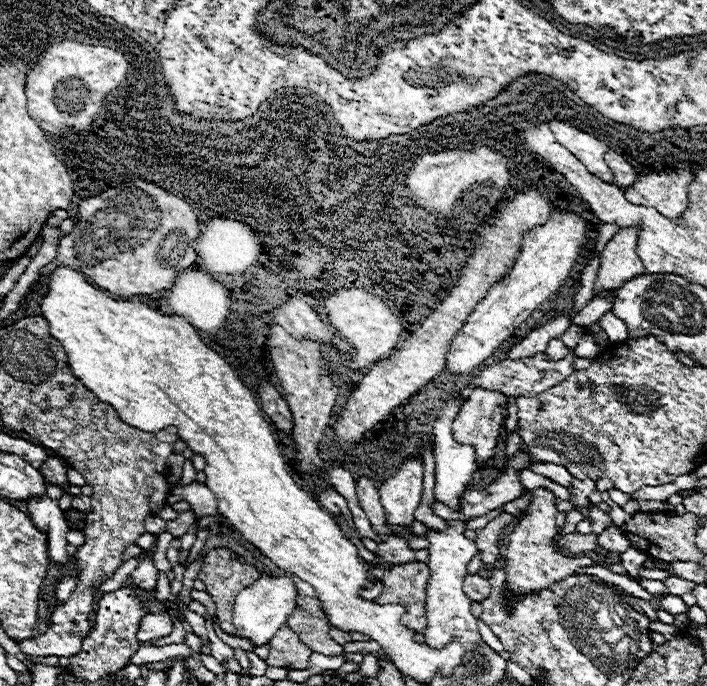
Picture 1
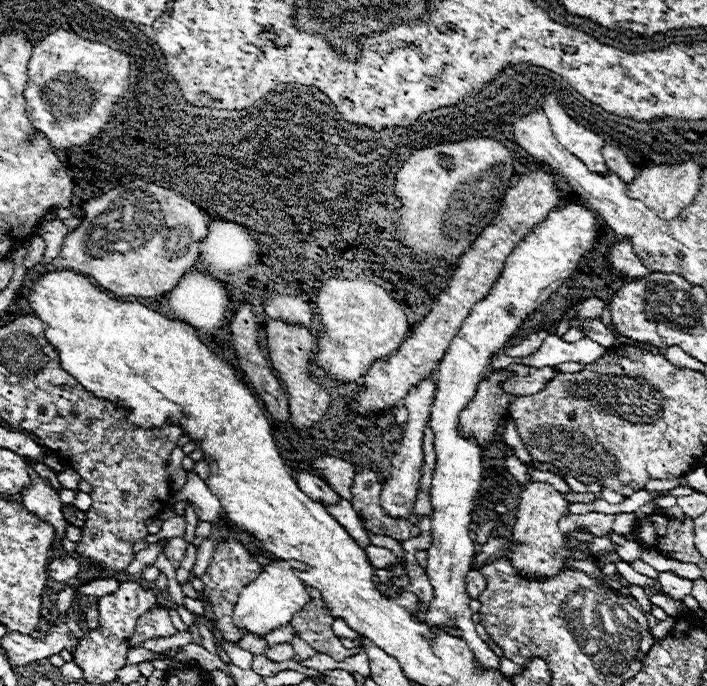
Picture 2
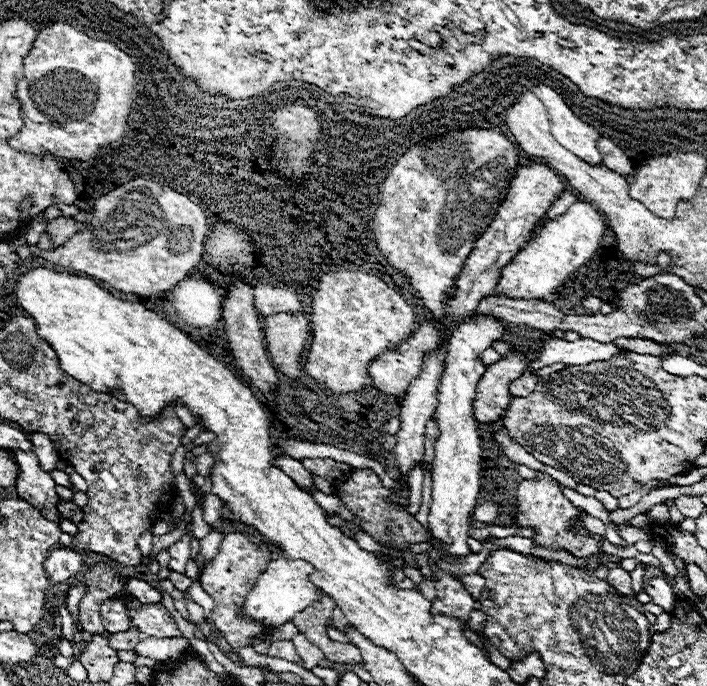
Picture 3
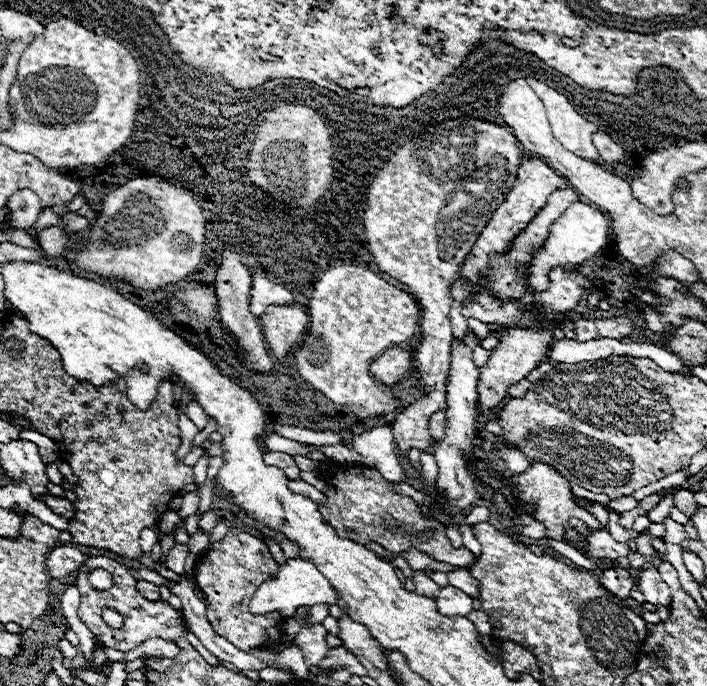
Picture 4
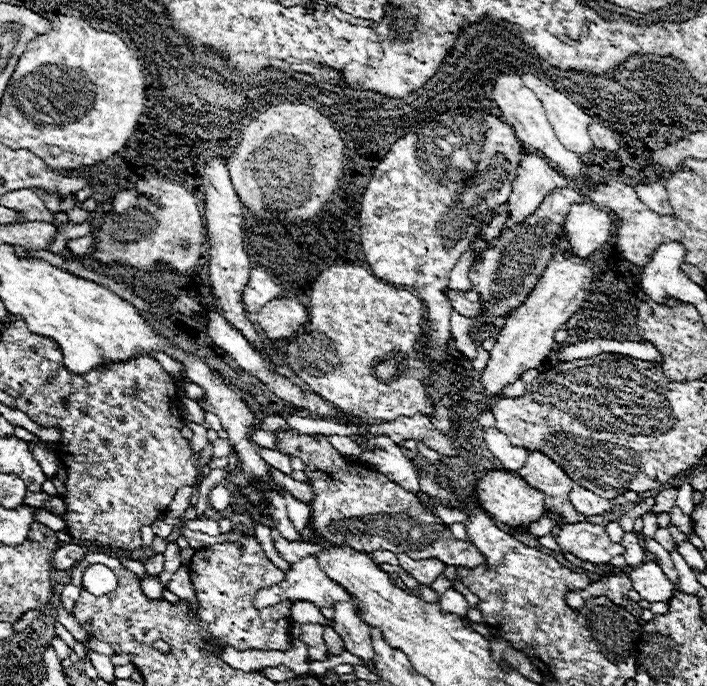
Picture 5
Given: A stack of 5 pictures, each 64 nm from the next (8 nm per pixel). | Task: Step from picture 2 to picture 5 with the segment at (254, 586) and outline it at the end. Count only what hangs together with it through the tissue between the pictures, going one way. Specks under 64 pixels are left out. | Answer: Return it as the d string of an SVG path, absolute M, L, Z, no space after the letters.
M306 556L300 562L292 564L286 572L284 582L278 586L260 590L256 594L256 606L274 606L282 600L306 600L316 604L318 608L330 608L334 602L350 602L352 594L344 590L340 584L330 580L322 568L318 566L316 556Z

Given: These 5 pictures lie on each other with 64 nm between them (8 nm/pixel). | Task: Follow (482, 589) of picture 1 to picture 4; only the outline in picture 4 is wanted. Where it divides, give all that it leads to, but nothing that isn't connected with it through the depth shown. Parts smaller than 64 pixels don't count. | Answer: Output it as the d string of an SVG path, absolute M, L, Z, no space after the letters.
M452 570L452 572L448 572L448 582L452 586L462 588L472 598L478 598L478 582L466 570Z

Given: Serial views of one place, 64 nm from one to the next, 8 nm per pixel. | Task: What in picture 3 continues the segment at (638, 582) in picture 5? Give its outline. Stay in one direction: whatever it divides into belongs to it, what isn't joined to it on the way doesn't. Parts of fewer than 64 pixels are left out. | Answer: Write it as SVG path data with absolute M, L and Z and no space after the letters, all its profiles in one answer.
M650 576L644 582L644 592L650 596L650 602L662 606L666 612L672 612L672 590L666 580Z

